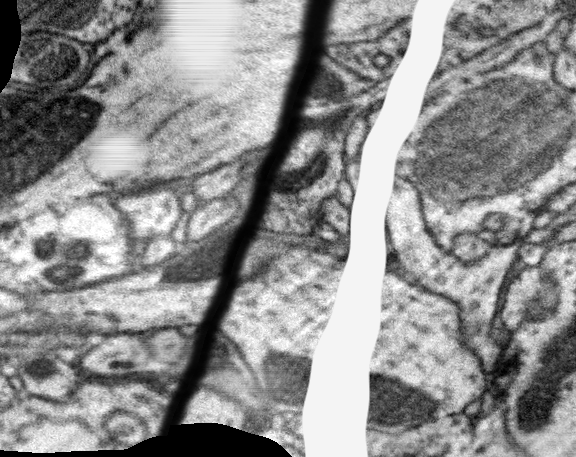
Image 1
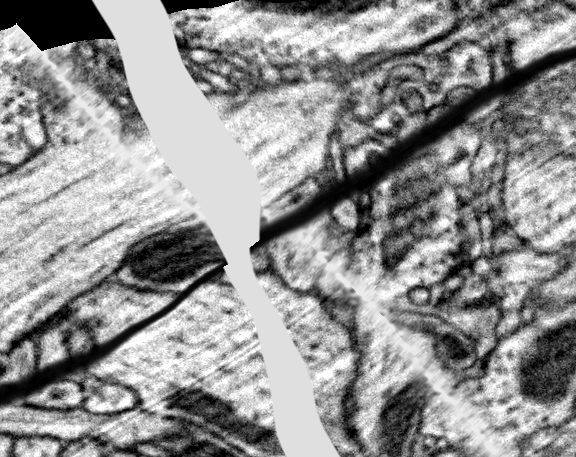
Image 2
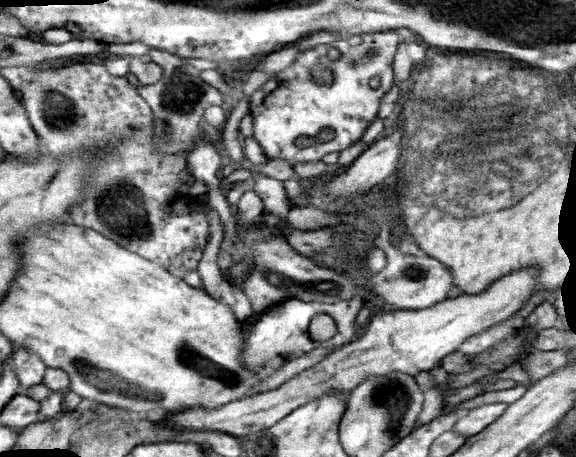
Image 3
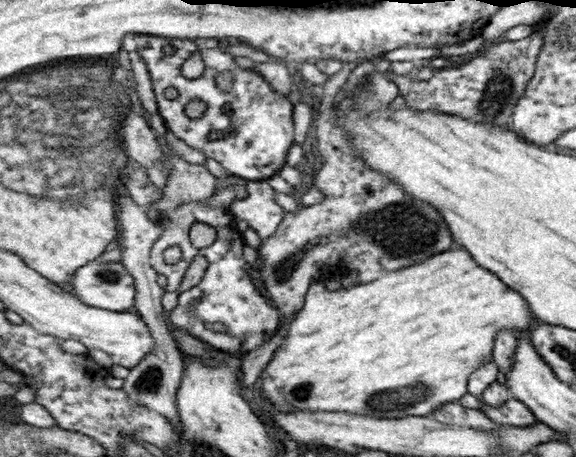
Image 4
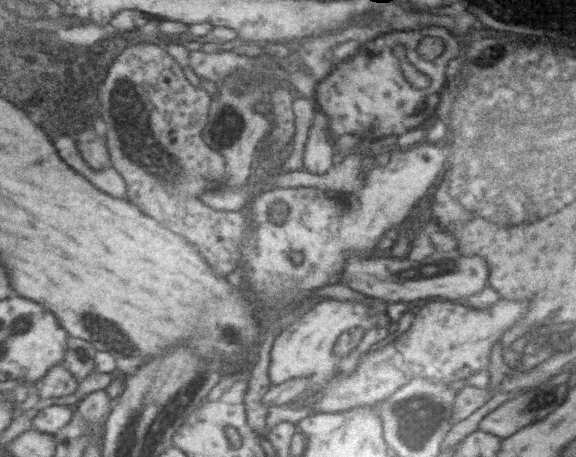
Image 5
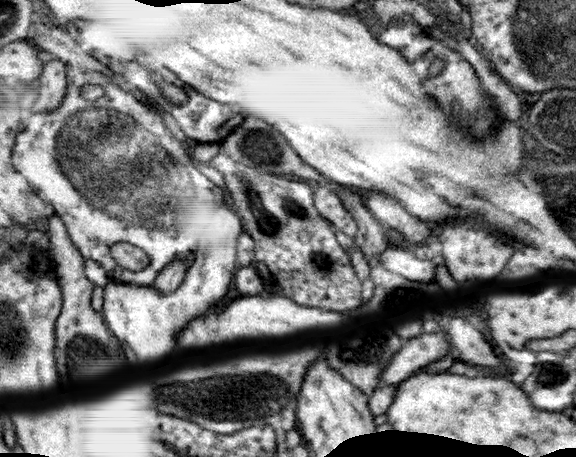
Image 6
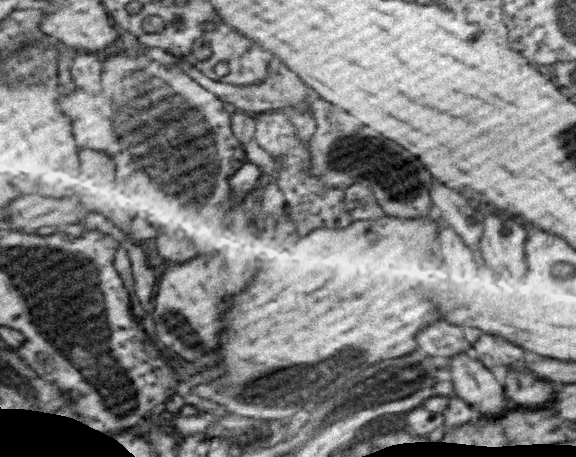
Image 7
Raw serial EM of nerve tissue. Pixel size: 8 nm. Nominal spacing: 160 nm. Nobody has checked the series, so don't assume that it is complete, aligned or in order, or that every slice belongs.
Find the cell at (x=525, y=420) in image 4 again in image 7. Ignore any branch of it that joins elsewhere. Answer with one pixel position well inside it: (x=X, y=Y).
(x=493, y=351)

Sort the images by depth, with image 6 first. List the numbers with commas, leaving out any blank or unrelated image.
6, 1, 7, 2, 4, 3, 5

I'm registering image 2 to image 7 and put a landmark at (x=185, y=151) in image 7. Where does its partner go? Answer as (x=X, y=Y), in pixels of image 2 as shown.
(x=411, y=193)

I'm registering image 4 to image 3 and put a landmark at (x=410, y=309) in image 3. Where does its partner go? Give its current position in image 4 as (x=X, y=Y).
(x=132, y=315)

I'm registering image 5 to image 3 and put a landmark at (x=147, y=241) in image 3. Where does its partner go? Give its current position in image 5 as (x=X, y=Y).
(x=203, y=220)

